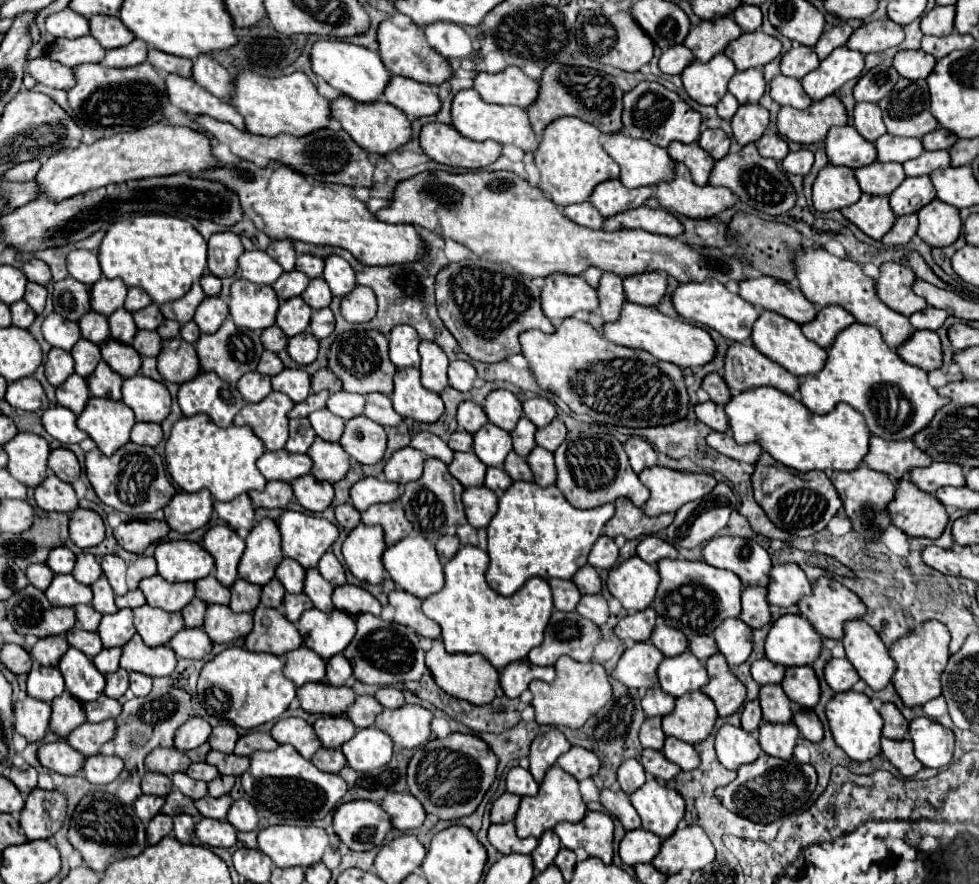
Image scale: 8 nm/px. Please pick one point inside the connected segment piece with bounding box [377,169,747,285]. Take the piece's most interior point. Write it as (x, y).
(499, 216)

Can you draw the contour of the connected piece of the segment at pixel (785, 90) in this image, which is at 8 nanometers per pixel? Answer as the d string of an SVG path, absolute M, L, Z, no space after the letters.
M777 75L769 87L771 87L771 99L777 101L779 105L789 105L795 109L807 109L811 105L811 99L807 97L797 79Z

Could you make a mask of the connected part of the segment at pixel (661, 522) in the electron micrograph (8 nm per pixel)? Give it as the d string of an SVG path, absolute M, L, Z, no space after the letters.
M619 497L615 507L617 507L617 511L615 511L613 519L609 519L607 525L605 525L605 535L607 537L623 535L625 539L635 539L635 537L641 537L641 535L655 535L657 531L665 529L673 521L671 513L663 513L663 515L657 515L657 517L647 517L643 513L643 509L635 507L625 497Z

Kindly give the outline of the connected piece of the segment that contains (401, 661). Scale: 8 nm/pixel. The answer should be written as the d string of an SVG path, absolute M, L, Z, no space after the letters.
M361 613L357 617L357 633L351 645L343 651L351 661L353 675L361 683L369 685L395 685L403 681L419 681L425 671L425 653L419 647L419 637L413 629L407 629L395 621L387 623L371 613Z

